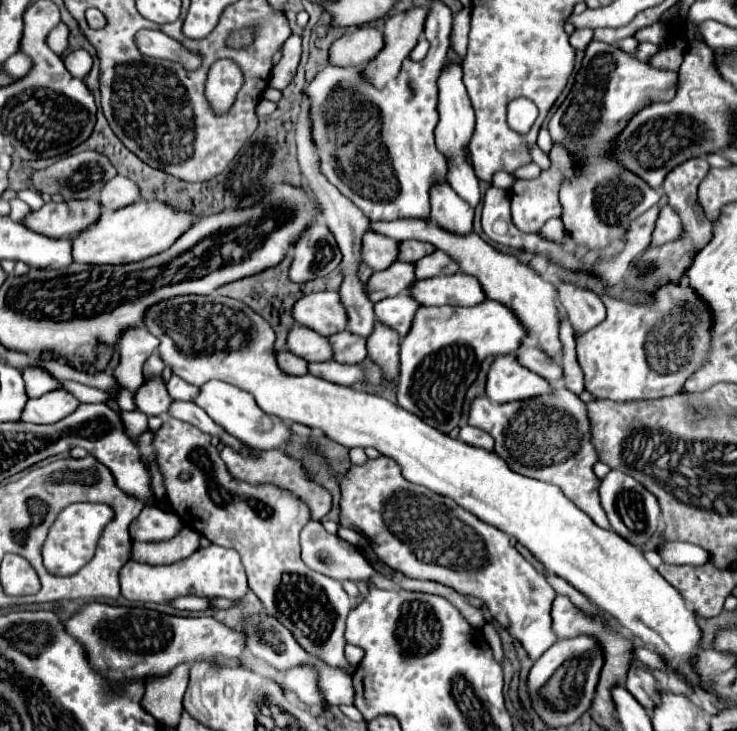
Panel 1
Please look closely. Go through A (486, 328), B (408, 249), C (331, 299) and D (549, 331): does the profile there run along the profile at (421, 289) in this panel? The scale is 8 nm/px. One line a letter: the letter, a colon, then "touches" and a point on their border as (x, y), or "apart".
A: touches (453, 305)
B: apart
C: apart
D: touches (477, 280)

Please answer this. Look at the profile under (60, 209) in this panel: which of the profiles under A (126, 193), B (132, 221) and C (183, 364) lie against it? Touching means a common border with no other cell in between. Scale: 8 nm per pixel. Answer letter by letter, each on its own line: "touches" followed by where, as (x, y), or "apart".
A: touches (101, 207)
B: touches (86, 228)
C: apart

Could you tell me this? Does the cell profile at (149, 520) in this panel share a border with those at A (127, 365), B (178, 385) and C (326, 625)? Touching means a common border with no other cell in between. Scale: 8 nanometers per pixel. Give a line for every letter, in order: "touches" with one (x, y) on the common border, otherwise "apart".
A: apart
B: apart
C: touches (178, 516)

